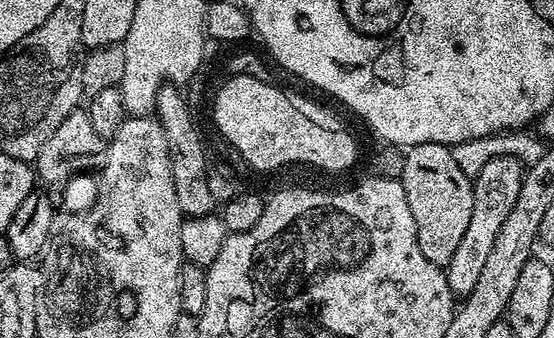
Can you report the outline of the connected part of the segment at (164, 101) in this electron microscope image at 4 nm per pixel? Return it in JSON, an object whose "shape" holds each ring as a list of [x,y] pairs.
{"shape":[[[169,83],[158,91],[154,116],[159,121],[166,135],[166,147],[170,159],[169,174],[174,179],[174,195],[178,199],[178,207],[185,218],[207,217],[217,208],[214,195],[210,195],[210,164],[204,154],[204,141],[200,138],[200,129],[184,102],[184,97],[177,86]]]}

